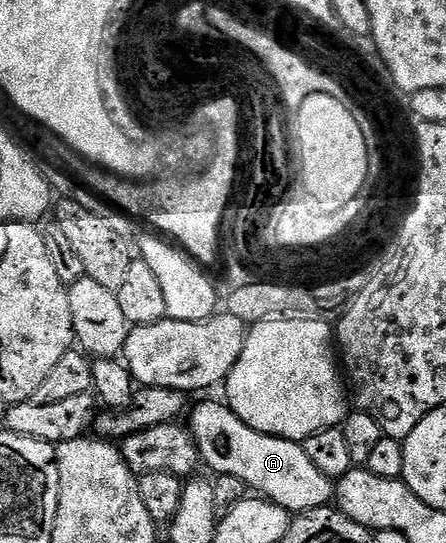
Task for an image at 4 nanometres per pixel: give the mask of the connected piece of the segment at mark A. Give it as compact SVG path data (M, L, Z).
M222 401L219 402L203 402L196 410L194 407L189 414L189 419L191 418L189 429L195 438L204 467L208 466L209 469L215 470L216 475L241 476L241 480L245 480L245 484L256 495L276 502L278 506L285 508L289 512L316 510L332 501L332 479L326 478L313 464L313 460L309 460L309 456L305 456L300 443L290 442L284 438L274 438L249 428L234 414L230 406Z

